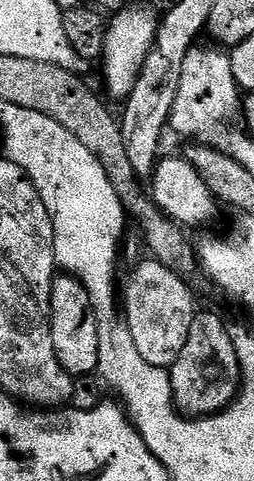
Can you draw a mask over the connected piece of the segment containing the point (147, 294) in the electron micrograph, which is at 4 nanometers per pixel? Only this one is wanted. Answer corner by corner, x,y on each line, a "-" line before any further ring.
153,260
139,261
124,298
124,321
131,330
133,343
149,365
169,368
184,352
188,332
196,313
194,298
186,287
187,279
164,264

